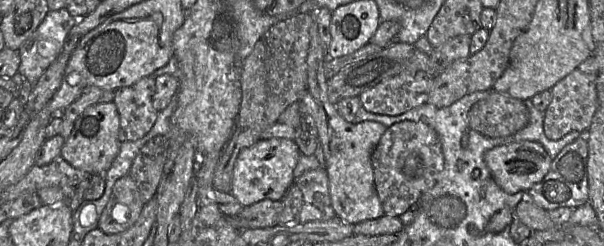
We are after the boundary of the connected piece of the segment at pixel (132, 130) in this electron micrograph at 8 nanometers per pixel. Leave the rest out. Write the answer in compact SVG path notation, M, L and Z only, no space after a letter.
M145 77L129 87L123 87L115 91L113 102L115 103L119 117L120 130L118 139L121 143L137 141L143 138L153 127L159 111L153 107L152 99L156 90L156 82L153 77Z

